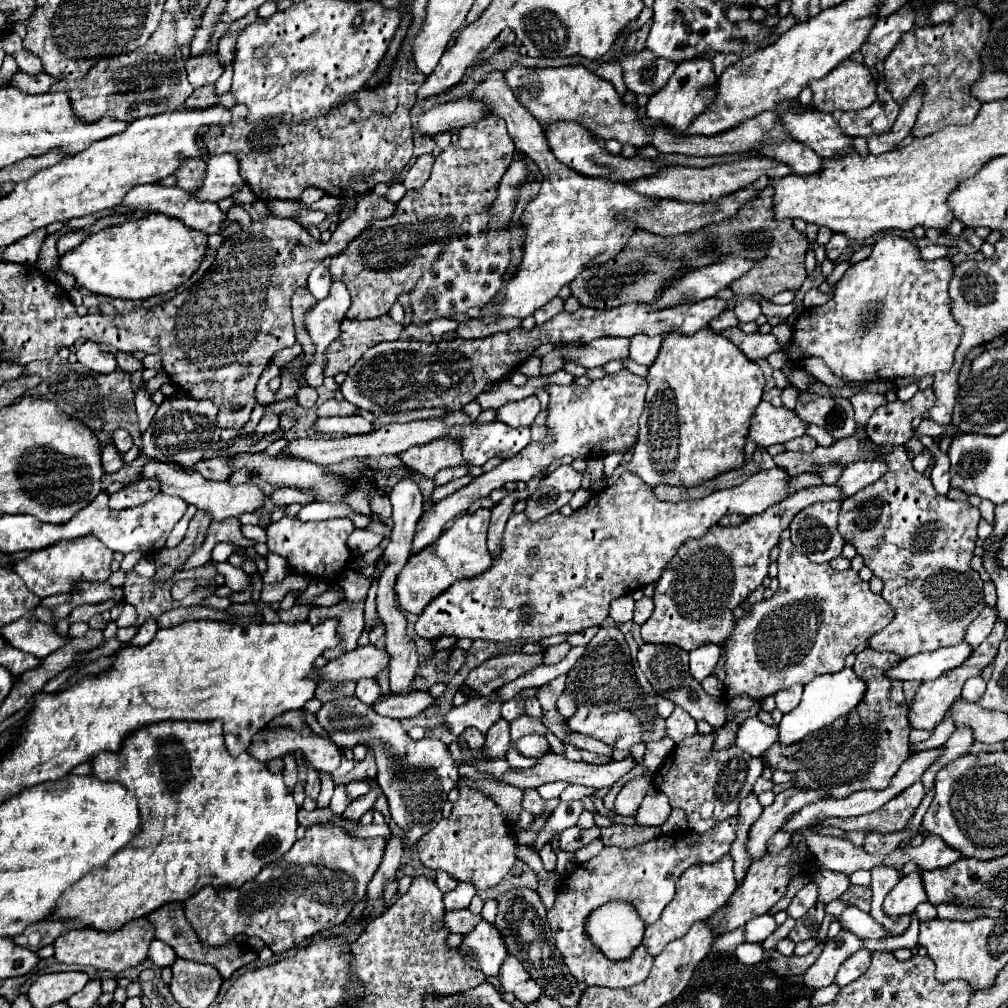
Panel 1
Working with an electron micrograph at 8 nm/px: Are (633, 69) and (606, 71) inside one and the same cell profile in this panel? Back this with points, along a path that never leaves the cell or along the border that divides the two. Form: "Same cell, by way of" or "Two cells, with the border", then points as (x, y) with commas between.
Two cells, with the border (616, 61), (622, 66), (623, 80), (626, 84), (626, 87), (629, 90)

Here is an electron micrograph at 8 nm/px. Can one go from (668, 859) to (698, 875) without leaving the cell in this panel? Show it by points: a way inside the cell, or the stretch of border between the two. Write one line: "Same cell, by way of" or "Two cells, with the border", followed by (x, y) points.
Two cells, with the border (660, 917), (664, 907), (669, 905), (670, 901), (674, 898), (677, 882), (686, 869), (694, 865), (715, 863), (724, 855), (729, 854)

